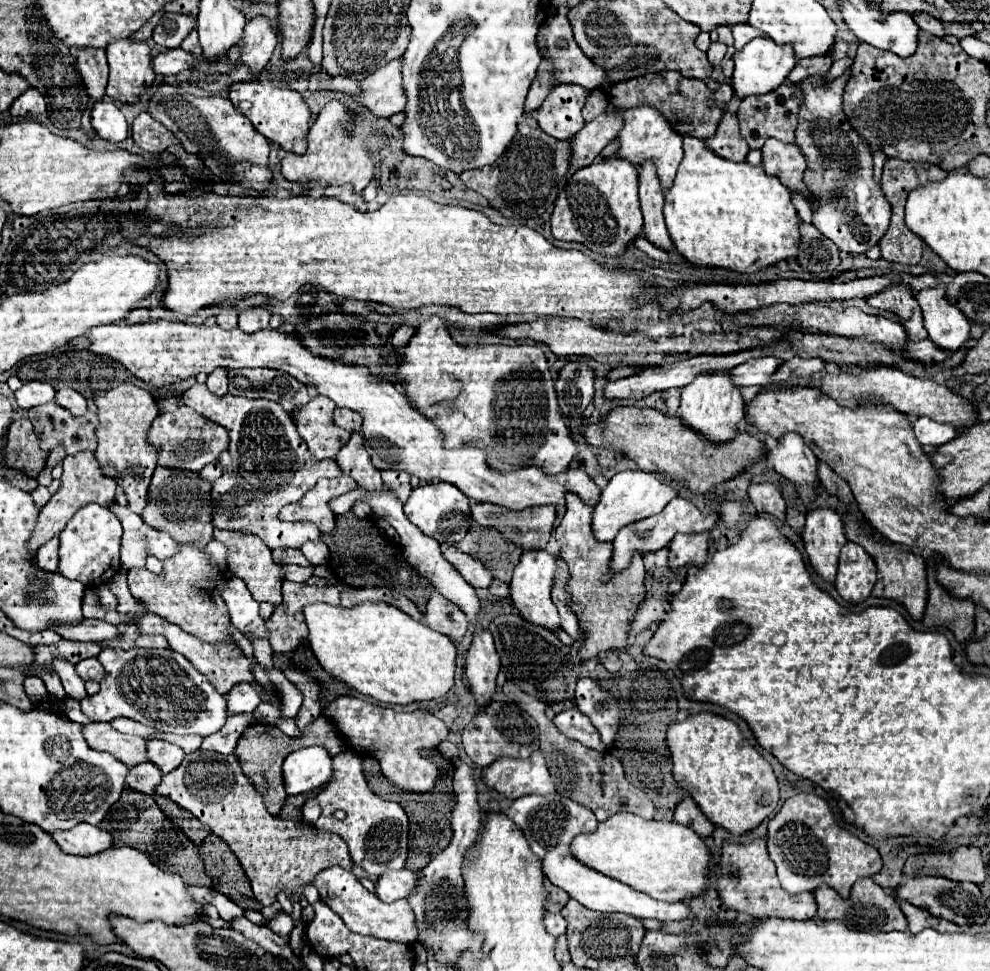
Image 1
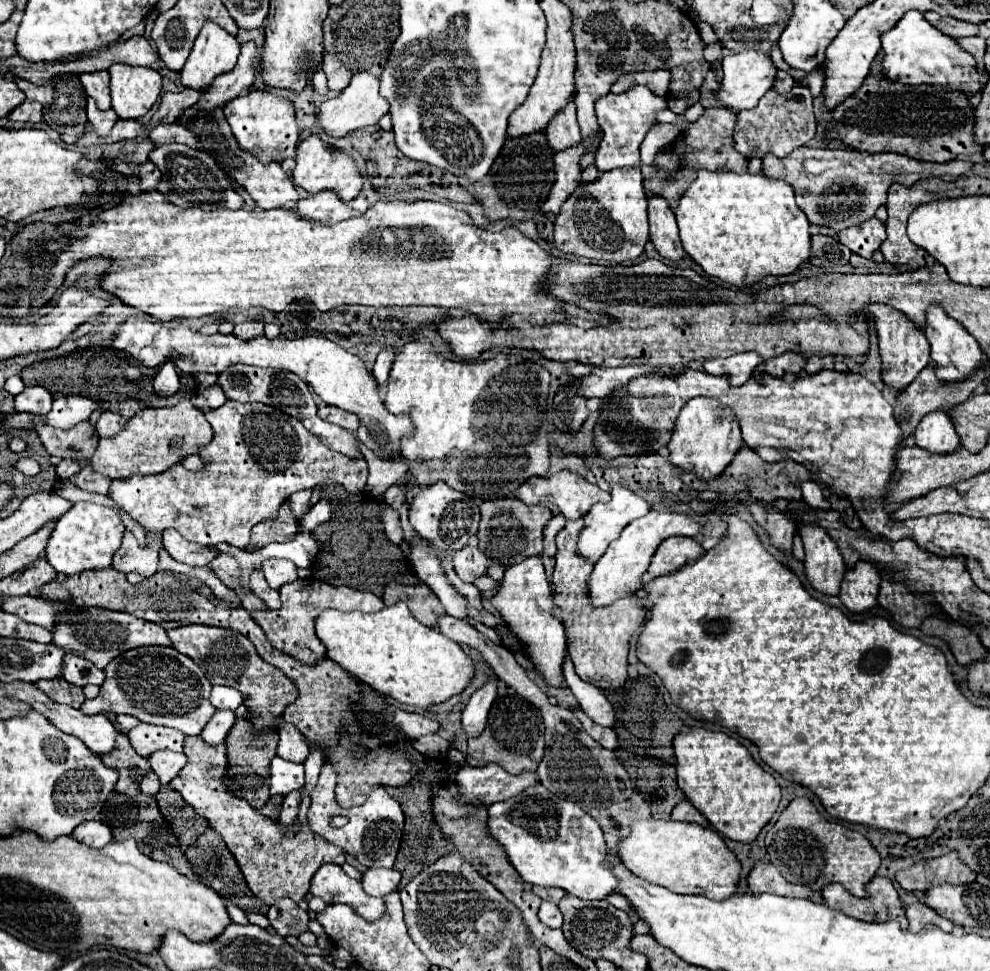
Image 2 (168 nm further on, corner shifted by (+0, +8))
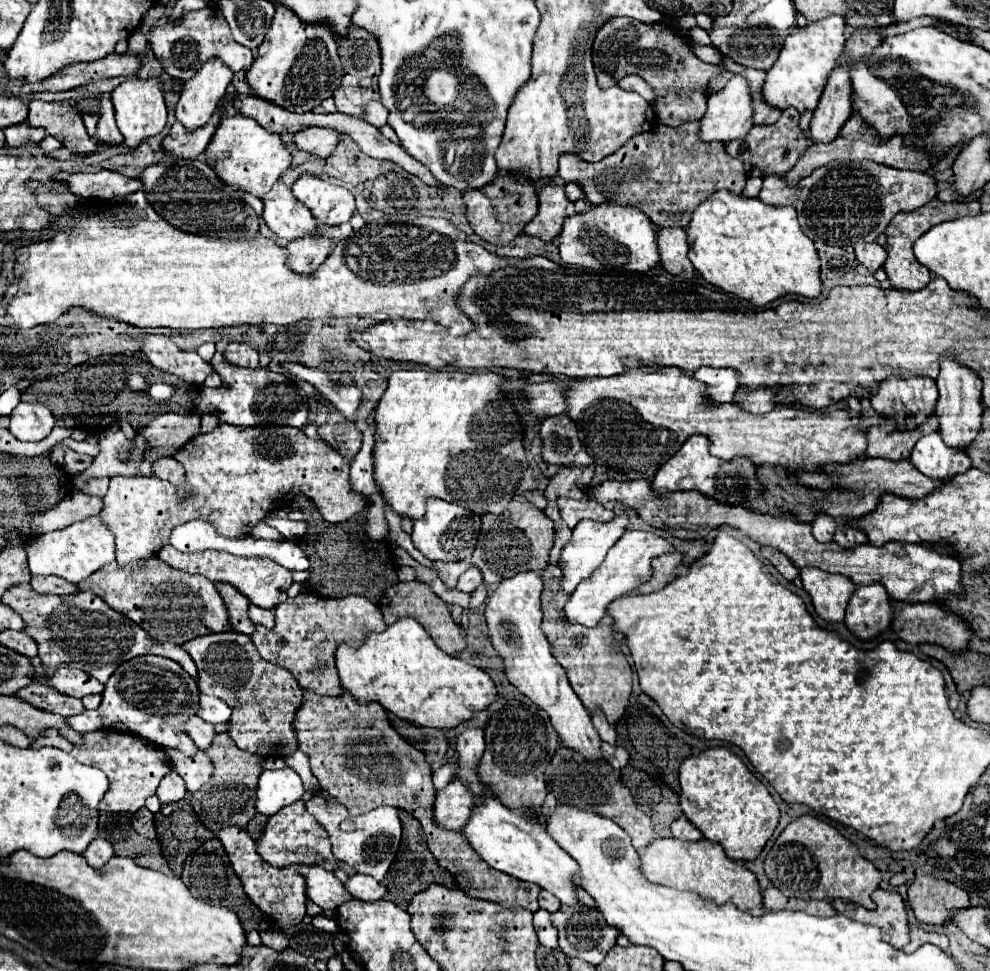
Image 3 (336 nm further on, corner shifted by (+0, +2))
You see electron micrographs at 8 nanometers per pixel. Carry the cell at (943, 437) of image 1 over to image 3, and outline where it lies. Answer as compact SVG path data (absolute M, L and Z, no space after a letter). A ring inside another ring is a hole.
M941 432L923 436L911 452L911 462L925 476L939 480L967 472L971 468L971 460L965 450L947 446L941 438Z

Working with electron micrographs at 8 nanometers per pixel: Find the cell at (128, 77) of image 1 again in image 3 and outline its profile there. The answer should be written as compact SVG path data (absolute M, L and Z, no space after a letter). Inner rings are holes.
M129 78L121 82L113 92L111 100L115 106L115 120L125 136L125 144L135 148L139 146L145 138L159 134L165 124L167 124L167 110L165 110L165 100L163 100L163 88L159 78Z

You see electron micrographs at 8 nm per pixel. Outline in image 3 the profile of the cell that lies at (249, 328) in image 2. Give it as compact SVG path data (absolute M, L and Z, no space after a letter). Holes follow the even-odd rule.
M229 342L225 350L225 360L237 366L247 366L247 368L259 368L259 356L257 350L251 344L241 344L241 342Z

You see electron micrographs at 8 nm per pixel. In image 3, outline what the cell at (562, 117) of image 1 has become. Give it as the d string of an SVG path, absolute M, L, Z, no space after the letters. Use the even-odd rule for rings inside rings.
M697 120L677 128L661 124L651 132L637 134L621 150L597 164L585 162L579 154L561 154L557 174L563 182L579 182L591 204L635 204L657 228L687 228L693 210L711 192L727 188L739 194L747 180L741 160L729 158L723 142L701 142L701 138L697 138L699 126Z

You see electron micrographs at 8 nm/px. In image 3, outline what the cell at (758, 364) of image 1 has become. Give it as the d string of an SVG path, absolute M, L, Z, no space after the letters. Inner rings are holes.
M701 368L693 374L693 378L707 384L709 398L719 404L731 402L735 392L741 386L739 384L741 374L737 374L737 370L729 370L729 368Z

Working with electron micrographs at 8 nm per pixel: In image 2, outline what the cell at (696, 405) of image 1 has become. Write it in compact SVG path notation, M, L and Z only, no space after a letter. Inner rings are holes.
M693 398L685 404L685 408L679 414L677 426L673 430L673 438L669 442L669 462L671 466L677 466L685 472L695 472L701 480L715 480L723 474L723 470L729 466L733 456L737 454L737 448L743 446L741 440L741 428L733 420L733 412L725 408L725 418L719 418L719 404L717 400L705 400L705 398Z

